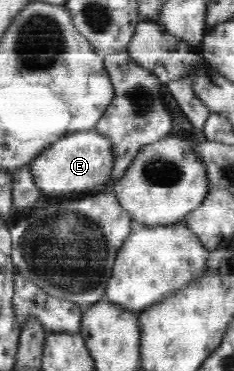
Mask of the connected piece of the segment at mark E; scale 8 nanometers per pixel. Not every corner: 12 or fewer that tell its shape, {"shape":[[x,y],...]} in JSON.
{"shape":[[95,128],[39,153],[40,193],[109,187],[115,153]]}

